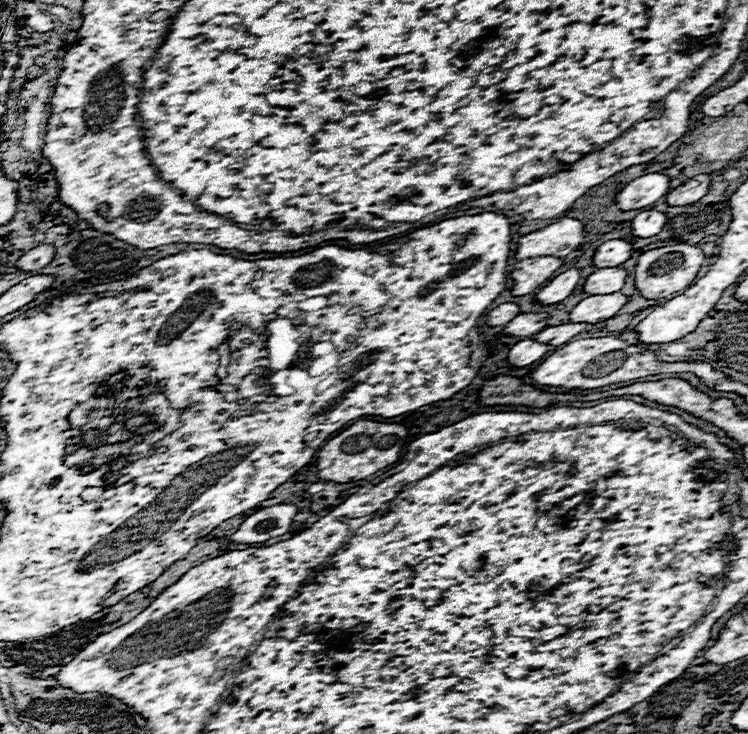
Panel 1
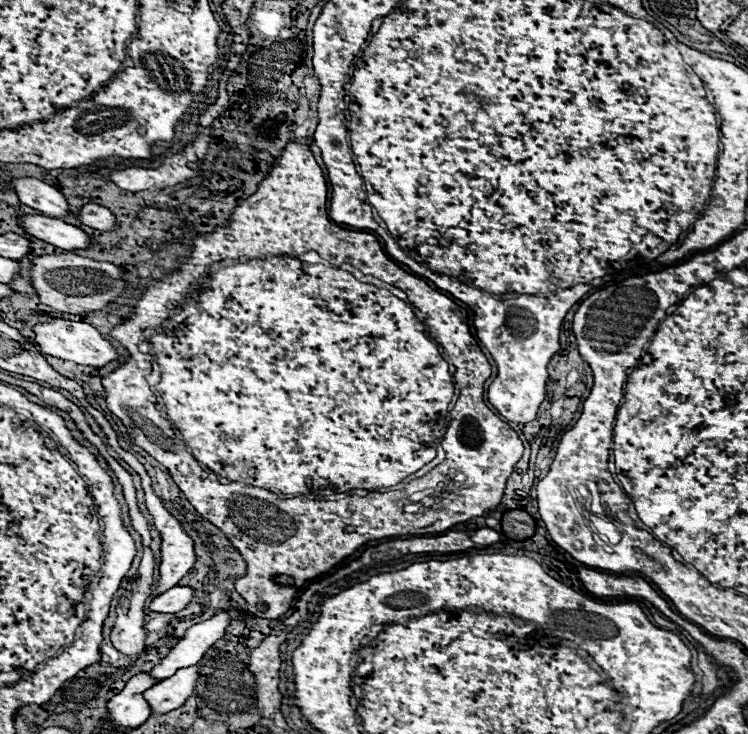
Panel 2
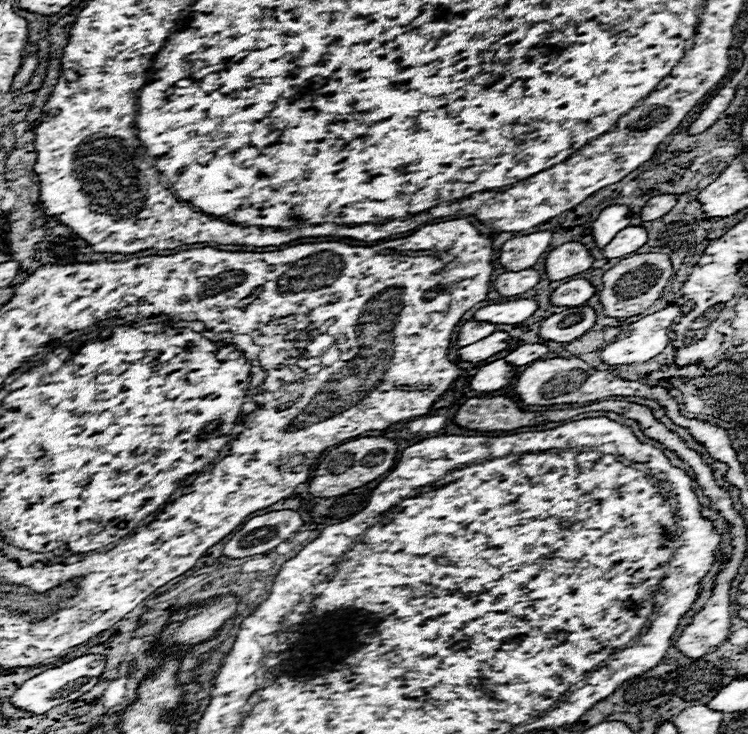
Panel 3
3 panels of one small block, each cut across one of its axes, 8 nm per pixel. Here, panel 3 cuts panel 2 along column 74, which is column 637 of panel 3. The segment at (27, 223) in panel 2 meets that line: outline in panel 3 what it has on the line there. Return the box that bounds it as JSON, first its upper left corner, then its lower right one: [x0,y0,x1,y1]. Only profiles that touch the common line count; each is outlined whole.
[602,226,648,258]

